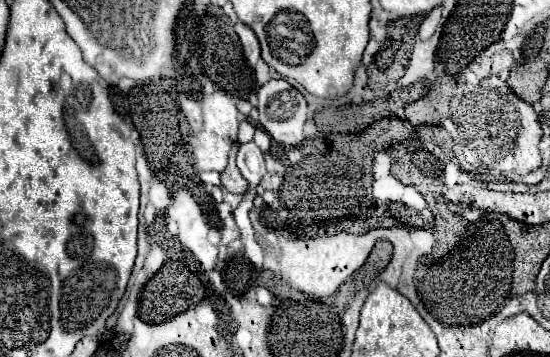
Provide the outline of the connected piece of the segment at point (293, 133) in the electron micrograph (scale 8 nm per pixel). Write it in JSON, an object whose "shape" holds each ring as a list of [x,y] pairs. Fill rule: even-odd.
{"shape":[[[271,79],[259,87],[259,123],[281,145],[291,147],[303,141],[303,125],[307,119],[305,97],[285,79]]]}

